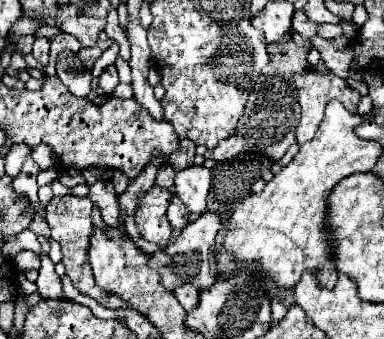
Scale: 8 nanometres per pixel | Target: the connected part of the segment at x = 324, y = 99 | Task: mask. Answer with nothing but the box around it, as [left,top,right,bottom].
[294,72,360,144]

